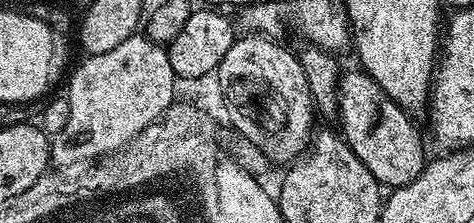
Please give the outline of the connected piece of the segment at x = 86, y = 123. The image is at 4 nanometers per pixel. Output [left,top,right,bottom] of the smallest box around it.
[51,34,175,167]

